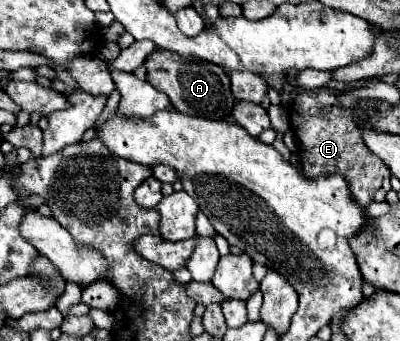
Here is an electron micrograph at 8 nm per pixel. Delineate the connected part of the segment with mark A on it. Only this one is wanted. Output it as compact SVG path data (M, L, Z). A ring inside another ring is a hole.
M155 50L145 60L145 68L149 74L147 80L157 90L165 92L171 100L171 106L179 112L185 112L191 116L201 116L201 118L211 118L211 120L225 120L235 106L229 74L217 64L181 56L181 54L169 52L169 50Z

